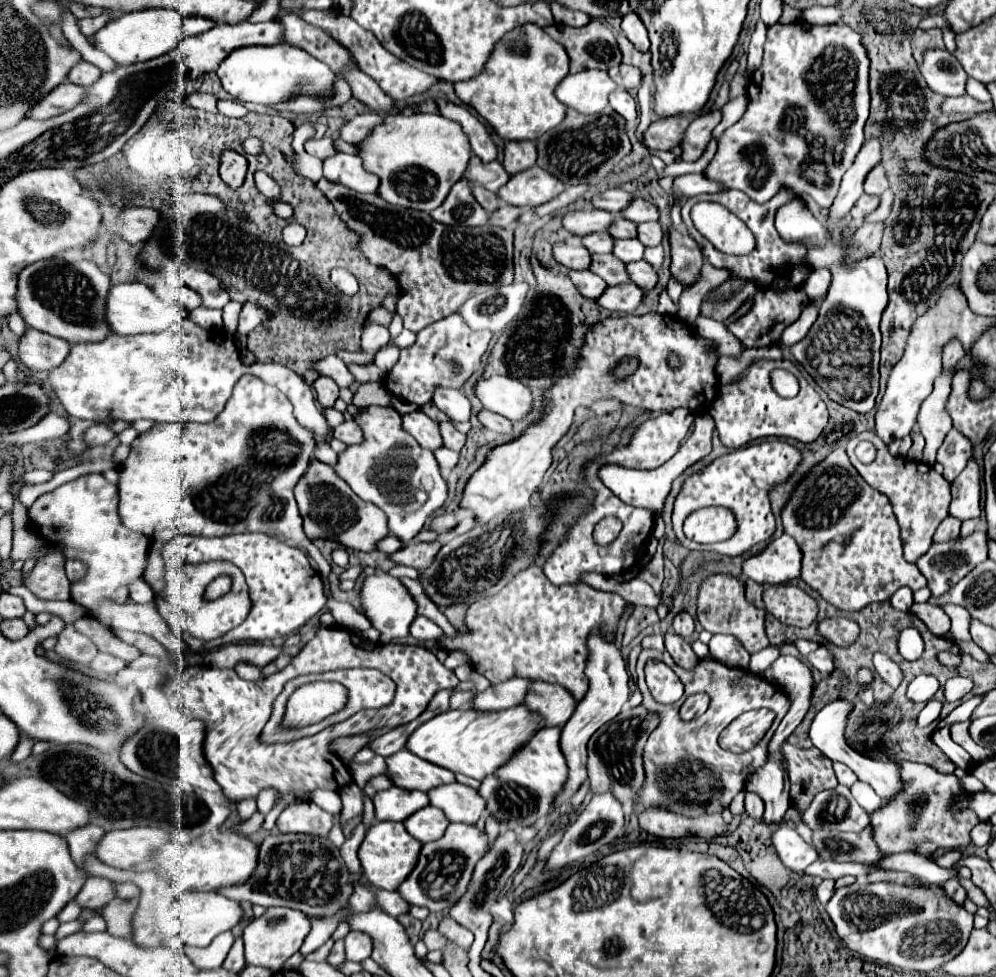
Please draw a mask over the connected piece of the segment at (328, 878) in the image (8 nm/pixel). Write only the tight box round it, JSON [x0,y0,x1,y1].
[218,835,362,917]

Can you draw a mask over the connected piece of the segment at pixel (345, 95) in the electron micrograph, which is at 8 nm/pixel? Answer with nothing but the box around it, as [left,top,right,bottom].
[330,79,352,109]

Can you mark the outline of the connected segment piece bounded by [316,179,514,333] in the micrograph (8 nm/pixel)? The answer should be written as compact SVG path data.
M320 179L316 187L334 205L340 219L360 235L356 249L376 267L384 267L400 285L400 303L396 313L402 315L408 331L420 331L440 317L452 315L472 295L510 285L512 269L512 237L514 231L484 225L476 229L448 227L434 221L424 211L404 209L386 203L378 195L364 195L348 187Z

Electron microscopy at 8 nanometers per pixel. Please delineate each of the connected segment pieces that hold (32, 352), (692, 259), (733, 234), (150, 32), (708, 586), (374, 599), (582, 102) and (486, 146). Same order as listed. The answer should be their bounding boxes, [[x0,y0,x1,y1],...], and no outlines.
[[20,329,70,371],[668,227,704,287],[690,203,754,255],[92,9,182,65],[698,575,768,653],[360,573,416,643],[556,71,618,113],[434,97,496,161]]

